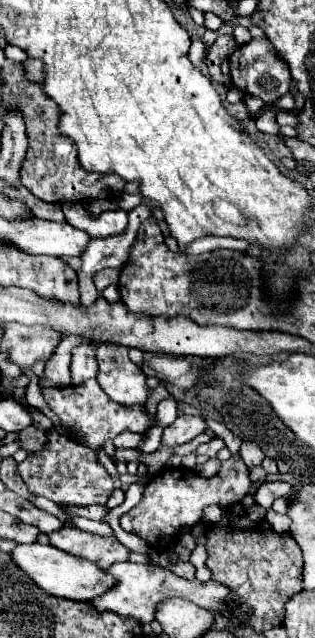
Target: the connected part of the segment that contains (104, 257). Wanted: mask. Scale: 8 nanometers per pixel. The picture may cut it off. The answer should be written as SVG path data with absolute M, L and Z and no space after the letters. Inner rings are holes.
M138 206L128 214L130 222L122 234L90 240L88 248L80 254L82 268L78 270L82 306L90 306L98 298L98 292L94 290L94 284L92 284L94 272L104 268L118 268L118 270L124 268L132 250L132 242L136 240L136 230L150 214L152 210L148 206Z

